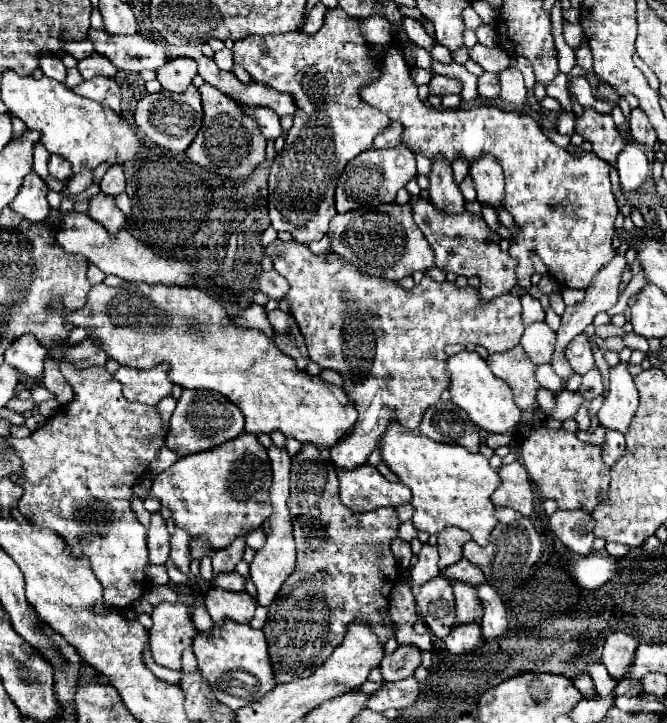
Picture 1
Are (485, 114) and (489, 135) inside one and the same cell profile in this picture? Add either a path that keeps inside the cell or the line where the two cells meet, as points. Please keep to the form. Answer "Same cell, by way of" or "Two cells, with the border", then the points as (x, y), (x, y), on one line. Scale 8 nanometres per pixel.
Same cell, by way of (478, 124), (482, 135)

